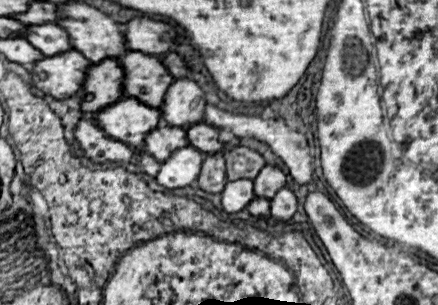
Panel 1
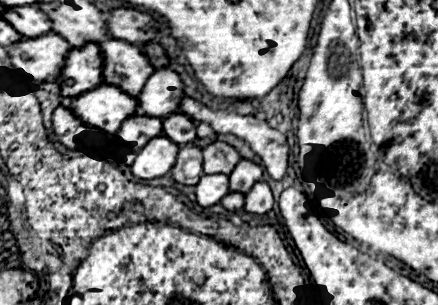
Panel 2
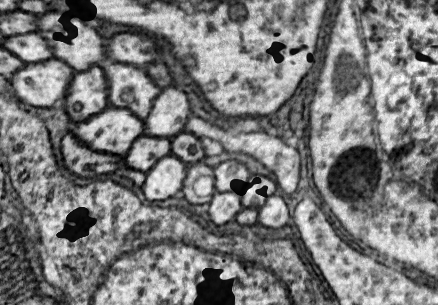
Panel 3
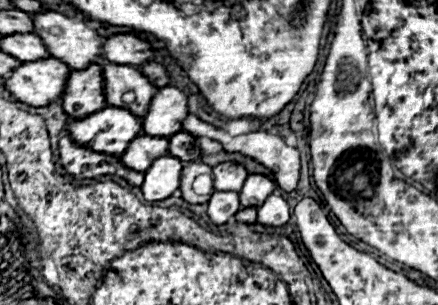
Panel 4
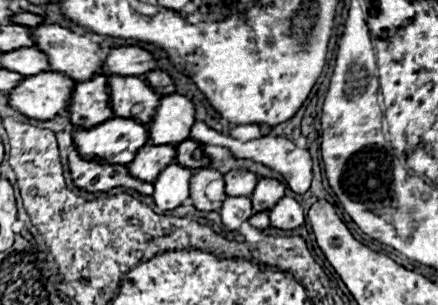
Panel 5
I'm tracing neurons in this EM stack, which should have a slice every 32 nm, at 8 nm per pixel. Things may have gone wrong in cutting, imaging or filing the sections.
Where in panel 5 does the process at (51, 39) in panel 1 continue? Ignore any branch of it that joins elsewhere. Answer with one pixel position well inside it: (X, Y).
(26, 61)

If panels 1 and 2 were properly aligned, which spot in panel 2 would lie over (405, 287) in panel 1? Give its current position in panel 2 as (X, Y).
(375, 290)

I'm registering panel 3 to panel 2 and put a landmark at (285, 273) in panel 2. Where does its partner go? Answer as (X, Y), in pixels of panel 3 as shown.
(304, 287)

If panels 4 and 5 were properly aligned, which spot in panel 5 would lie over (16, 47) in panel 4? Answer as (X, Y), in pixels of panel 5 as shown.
(23, 63)

